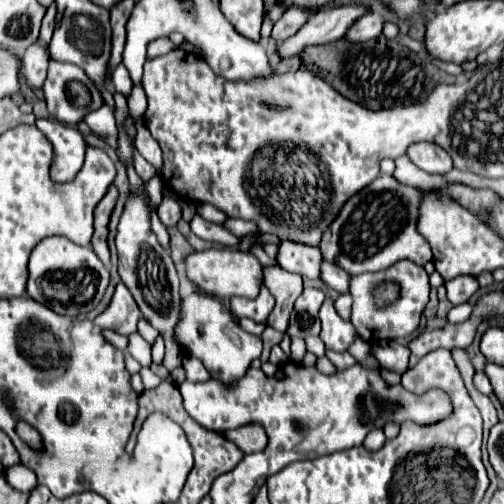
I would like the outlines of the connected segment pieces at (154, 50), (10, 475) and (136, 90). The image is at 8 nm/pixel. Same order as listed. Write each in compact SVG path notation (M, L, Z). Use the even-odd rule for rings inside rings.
M168 37L158 38L149 43L147 48L147 58L154 58L169 53L175 49L174 43Z
M20 463L12 465L12 469L6 469L4 473L6 473L8 485L20 489L20 493L24 493L24 495L30 495L30 491L38 485L36 475L32 473L32 469L26 469L26 467L20 465Z
M134 85L132 87L132 93L128 95L128 109L130 109L130 115L140 119L146 111L146 95L144 95L144 89L142 85Z

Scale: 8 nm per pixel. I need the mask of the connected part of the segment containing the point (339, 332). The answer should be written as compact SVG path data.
M326 297L324 305L320 307L320 321L322 321L320 339L324 341L326 349L332 349L332 351L340 351L342 353L356 339L354 325L348 323L348 321L344 321L342 317L338 317L338 313L334 309L332 297Z

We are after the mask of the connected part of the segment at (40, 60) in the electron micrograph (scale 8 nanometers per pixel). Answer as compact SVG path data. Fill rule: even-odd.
M34 43L26 49L26 53L22 55L22 63L24 63L24 75L30 87L40 87L46 79L46 71L48 71L48 61L50 61L50 49L48 45L42 43Z

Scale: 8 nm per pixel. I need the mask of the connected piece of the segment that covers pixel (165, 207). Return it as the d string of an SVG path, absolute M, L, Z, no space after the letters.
M164 197L164 199L162 199L162 203L158 205L156 213L158 213L160 221L162 221L166 227L174 227L174 225L180 221L180 217L182 217L182 211L180 211L178 201L176 201L176 199L170 199L170 197Z

